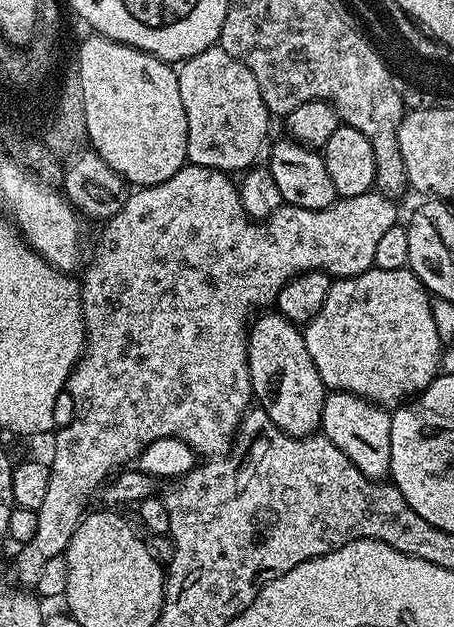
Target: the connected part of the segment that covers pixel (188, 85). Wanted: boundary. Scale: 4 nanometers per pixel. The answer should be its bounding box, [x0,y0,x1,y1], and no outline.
[176,44,272,175]

